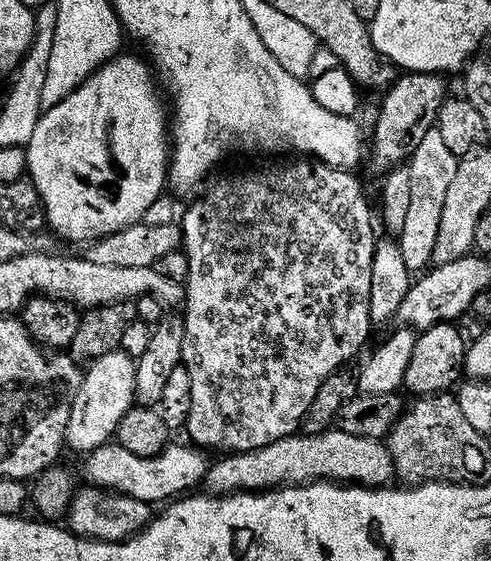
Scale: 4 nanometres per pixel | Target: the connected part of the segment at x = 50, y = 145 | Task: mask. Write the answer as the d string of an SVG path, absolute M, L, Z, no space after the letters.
M116 54L58 104L43 111L38 124L34 124L34 136L30 136L26 147L27 177L32 179L40 194L47 225L57 239L87 244L132 226L143 219L146 208L150 208L165 189L170 161L166 110L156 99L152 78L148 75L150 66L144 62L139 62L132 54Z

